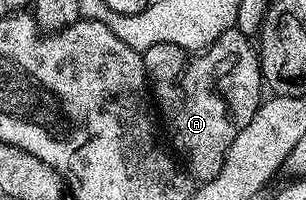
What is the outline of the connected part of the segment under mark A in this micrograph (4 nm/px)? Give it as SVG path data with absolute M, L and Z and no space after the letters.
M233 28L225 31L210 47L194 55L173 43L157 43L142 50L143 66L158 116L159 113L163 116L167 133L171 136L170 148L177 154L182 168L186 169L196 182L202 183L218 175L233 139L237 139L239 132L251 122L264 100L265 82L261 57L256 46L254 49L251 45L254 44L248 37Z

